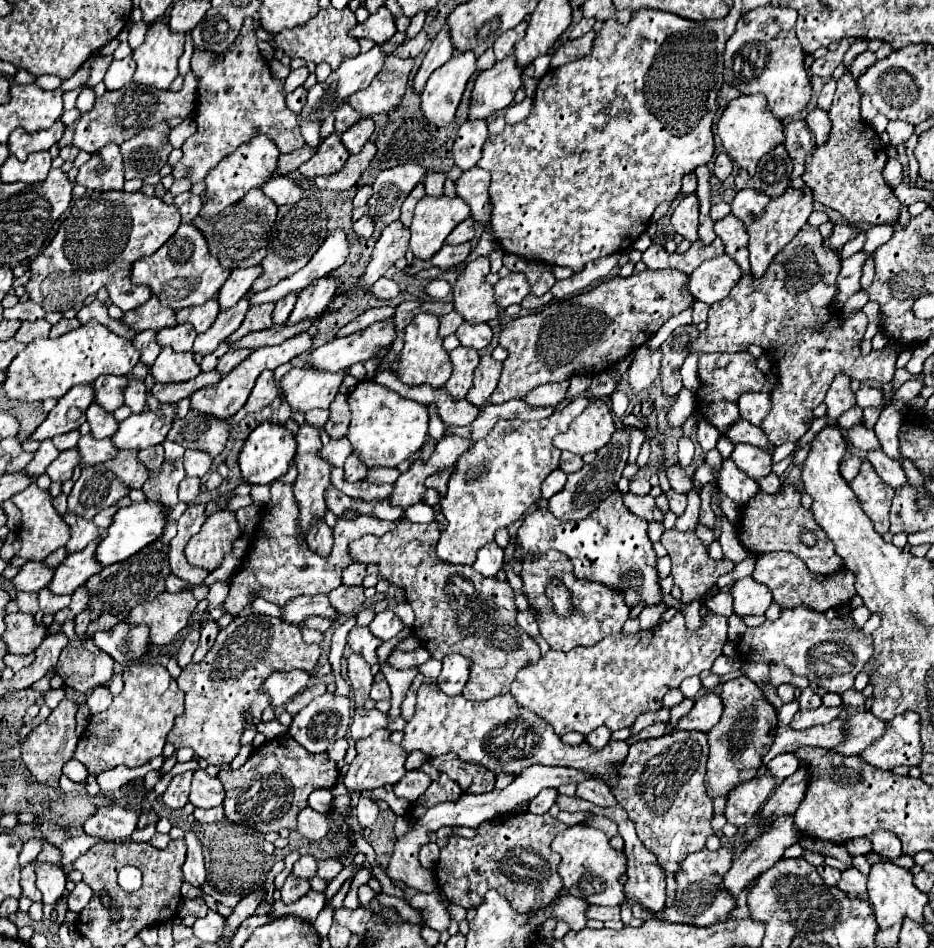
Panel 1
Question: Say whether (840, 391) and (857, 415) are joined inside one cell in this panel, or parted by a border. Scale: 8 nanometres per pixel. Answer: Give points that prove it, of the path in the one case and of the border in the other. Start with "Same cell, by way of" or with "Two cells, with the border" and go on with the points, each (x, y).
Two cells, with the border (835, 424), (838, 418), (842, 416), (842, 414), (850, 410), (851, 408), (854, 408), (857, 404)

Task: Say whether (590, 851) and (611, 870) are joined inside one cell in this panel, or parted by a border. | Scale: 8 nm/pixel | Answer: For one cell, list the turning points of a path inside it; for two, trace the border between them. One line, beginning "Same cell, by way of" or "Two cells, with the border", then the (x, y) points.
Same cell, by way of (596, 866)

